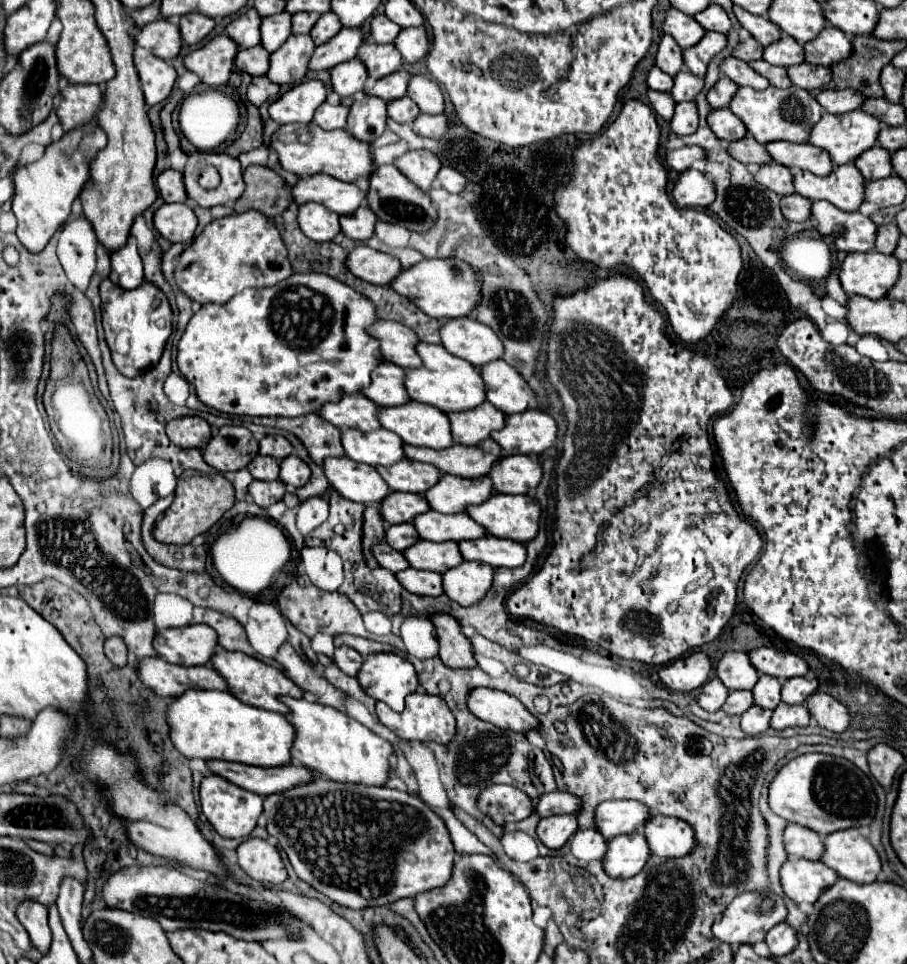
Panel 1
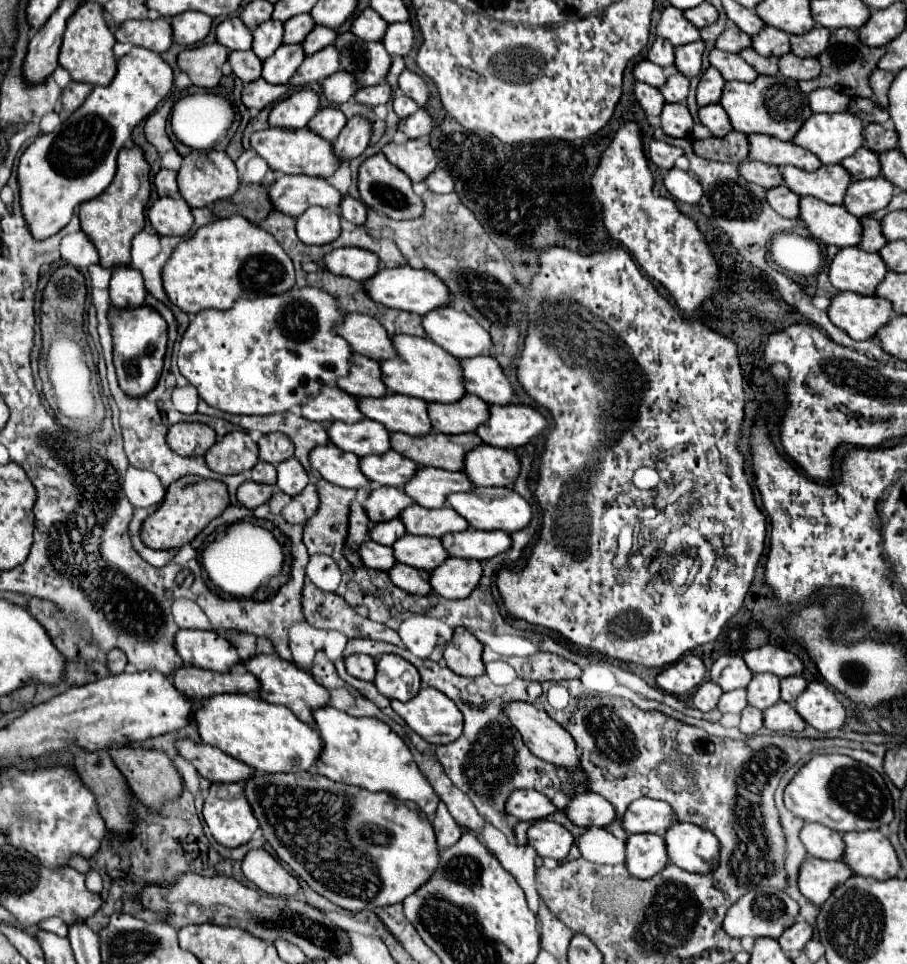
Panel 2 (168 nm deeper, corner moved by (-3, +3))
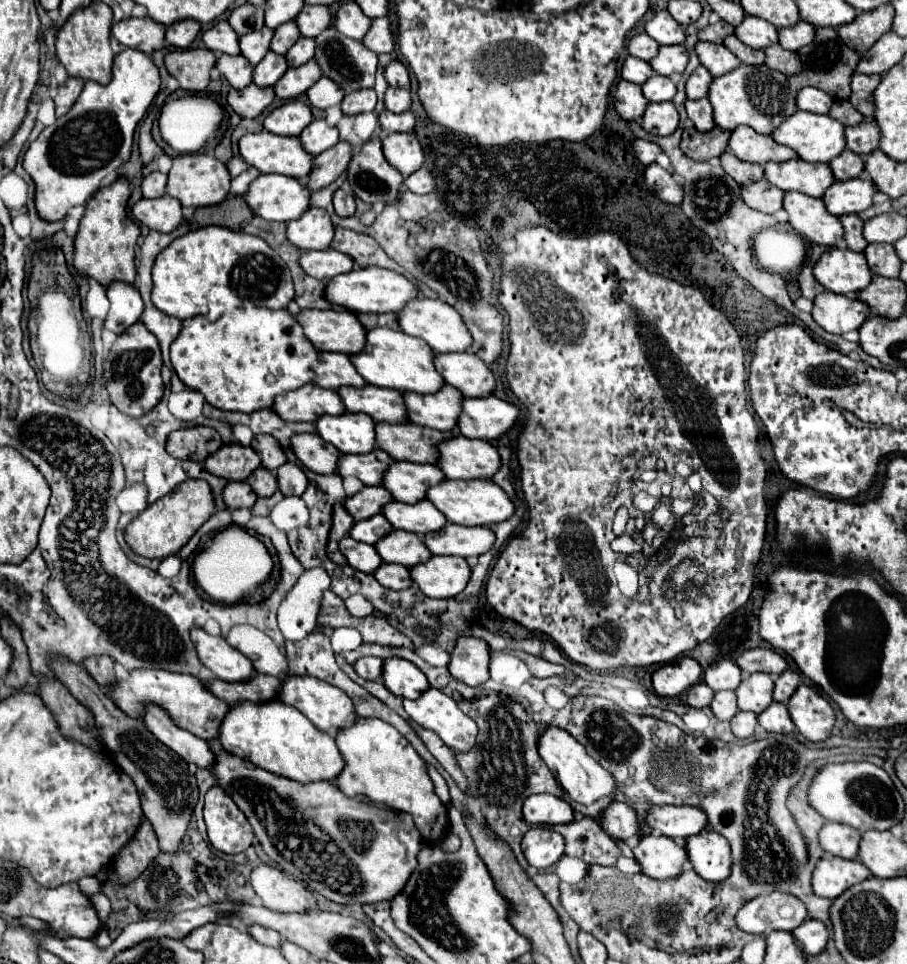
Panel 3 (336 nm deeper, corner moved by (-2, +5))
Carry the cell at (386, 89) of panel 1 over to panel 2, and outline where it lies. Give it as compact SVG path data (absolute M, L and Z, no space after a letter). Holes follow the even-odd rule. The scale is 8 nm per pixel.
M380 82L376 86L364 86L356 92L356 102L366 104L366 106L378 106L378 104L386 104L392 96L392 88L388 82Z

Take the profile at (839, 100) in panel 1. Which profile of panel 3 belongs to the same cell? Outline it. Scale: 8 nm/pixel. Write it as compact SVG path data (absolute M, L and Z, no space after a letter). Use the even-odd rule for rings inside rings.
M803 88L803 90L799 90L795 102L797 102L799 110L813 112L813 114L827 114L831 104L833 104L831 96L827 96L819 88Z

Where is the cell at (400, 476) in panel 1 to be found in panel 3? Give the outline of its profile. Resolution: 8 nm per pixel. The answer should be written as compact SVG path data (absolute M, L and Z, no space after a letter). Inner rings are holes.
M379 448L367 454L341 454L337 474L341 478L355 476L361 482L381 482L381 474L391 462L391 456Z

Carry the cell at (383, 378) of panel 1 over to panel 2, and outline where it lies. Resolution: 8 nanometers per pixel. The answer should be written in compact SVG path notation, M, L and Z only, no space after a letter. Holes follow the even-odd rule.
M356 354L352 358L352 366L350 366L350 376L340 378L338 380L338 388L346 390L348 394L354 394L358 398L366 398L366 396L388 396L390 390L382 380L382 368L380 362Z

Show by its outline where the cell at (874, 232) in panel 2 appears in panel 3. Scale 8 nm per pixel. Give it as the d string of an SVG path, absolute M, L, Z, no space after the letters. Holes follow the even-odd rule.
M847 214L847 216L839 216L841 224L843 224L843 240L847 242L849 250L855 252L863 252L867 242L863 240L863 220L859 220L859 216L855 214Z

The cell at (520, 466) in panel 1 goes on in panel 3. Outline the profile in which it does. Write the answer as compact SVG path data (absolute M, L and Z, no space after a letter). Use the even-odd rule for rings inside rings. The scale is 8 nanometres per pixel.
M455 436L453 440L439 442L437 468L445 478L469 480L469 478L491 478L501 466L497 450L485 440L467 440Z

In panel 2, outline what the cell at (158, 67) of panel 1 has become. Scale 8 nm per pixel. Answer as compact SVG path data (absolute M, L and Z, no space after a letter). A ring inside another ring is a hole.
M134 46L118 60L118 72L108 86L96 86L88 102L56 132L38 136L20 156L18 184L20 206L28 230L36 240L46 240L62 230L74 206L96 198L114 178L116 156L130 138L132 128L146 118L172 90L172 68L160 54Z

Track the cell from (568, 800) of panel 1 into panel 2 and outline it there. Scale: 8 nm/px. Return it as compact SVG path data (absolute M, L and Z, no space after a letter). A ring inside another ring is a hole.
M576 792L568 806L564 808L564 814L576 824L576 826L606 826L616 818L616 812L612 804L594 792Z

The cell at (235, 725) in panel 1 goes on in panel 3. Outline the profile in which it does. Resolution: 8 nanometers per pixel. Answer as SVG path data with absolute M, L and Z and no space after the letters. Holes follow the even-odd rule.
M271 700L265 704L241 702L225 716L221 724L219 742L227 752L243 760L251 760L255 766L285 776L289 780L309 784L317 780L333 782L343 770L343 756L335 744L335 738L315 728L297 708L285 702Z

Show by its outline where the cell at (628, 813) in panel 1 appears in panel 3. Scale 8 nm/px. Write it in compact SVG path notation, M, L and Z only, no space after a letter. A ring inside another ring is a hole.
M651 806L647 824L669 838L689 838L709 828L707 814L695 806Z

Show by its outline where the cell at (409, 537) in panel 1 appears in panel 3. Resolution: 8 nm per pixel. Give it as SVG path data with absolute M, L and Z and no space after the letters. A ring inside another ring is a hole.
M377 514L377 516L367 518L363 522L355 522L349 536L357 542L375 544L377 540L381 540L389 532L391 532L391 524L387 524L387 520L381 514Z

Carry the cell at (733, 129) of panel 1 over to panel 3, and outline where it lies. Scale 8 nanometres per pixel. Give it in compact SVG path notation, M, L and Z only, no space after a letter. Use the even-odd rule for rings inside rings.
M707 98L685 100L685 112L687 112L687 118L695 124L695 128L699 132L707 132L707 130L711 130L715 126L711 104L709 104Z

